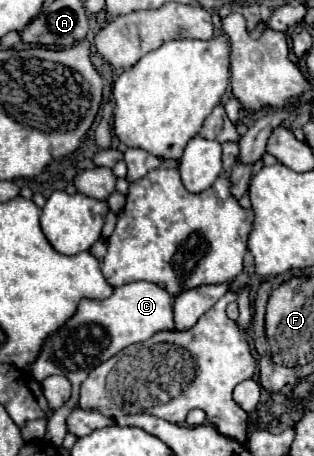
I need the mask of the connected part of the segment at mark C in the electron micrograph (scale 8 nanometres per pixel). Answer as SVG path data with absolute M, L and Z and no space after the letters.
M132 282L126 286L118 286L114 288L114 294L104 300L82 300L78 312L68 320L68 324L64 324L46 340L38 360L30 366L30 372L38 382L52 374L68 376L74 386L72 402L76 404L80 384L98 364L106 362L130 344L144 342L160 330L174 328L172 304L174 300L166 292L166 288L152 282Z

